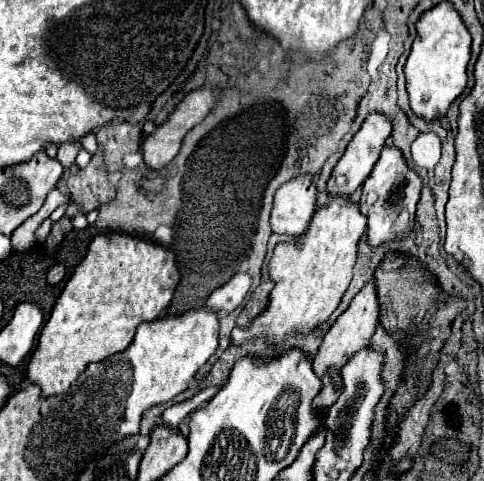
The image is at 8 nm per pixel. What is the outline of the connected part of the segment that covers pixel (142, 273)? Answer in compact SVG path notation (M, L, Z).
M100 233L92 239L86 257L80 261L72 277L68 279L64 291L60 293L52 315L48 323L44 325L36 349L30 355L26 363L26 377L40 385L42 395L60 395L68 391L68 387L76 381L76 377L92 363L102 361L114 353L124 351L144 321L154 321L172 301L174 289L180 281L176 253L166 249L164 245L158 245L150 239L142 239L136 235L124 235L124 233Z

